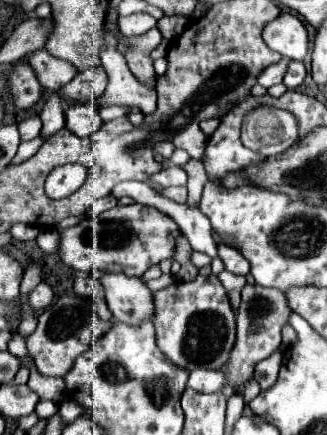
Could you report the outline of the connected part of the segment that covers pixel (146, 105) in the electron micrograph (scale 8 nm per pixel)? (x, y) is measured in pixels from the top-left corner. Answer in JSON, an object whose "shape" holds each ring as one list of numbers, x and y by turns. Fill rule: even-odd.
{"shape":[[106,26,108,32,108,50,102,52,102,64,106,68,108,74,108,86,104,90,104,94,96,100,96,108,104,108,104,106,124,106,124,104,132,104,136,108,140,108,140,112,144,116,154,114,156,110,156,92,146,88,144,84,140,84,132,72,126,66,126,60,122,58,122,54,118,54,116,50,116,38,114,26]]}

